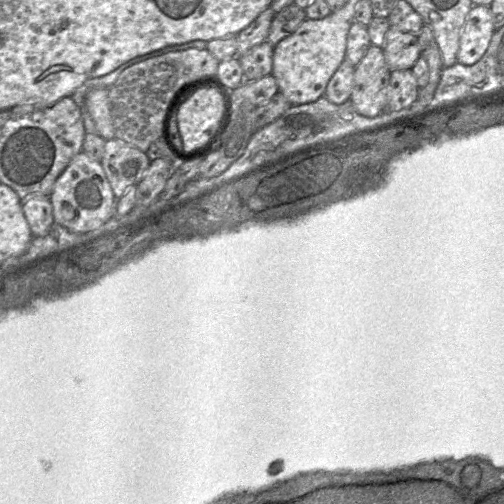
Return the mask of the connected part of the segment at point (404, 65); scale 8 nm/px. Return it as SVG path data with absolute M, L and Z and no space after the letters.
M392 29L383 46L386 64L390 71L412 69L420 57L417 35Z

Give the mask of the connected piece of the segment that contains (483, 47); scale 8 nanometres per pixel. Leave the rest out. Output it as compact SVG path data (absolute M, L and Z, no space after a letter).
M473 5L461 32L457 61L463 65L478 62L485 54L494 32L490 7Z

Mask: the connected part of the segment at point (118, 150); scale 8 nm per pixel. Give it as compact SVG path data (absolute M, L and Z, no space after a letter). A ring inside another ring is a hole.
M116 138L105 142L100 162L116 199L123 196L130 186L137 185L150 164L146 153Z

